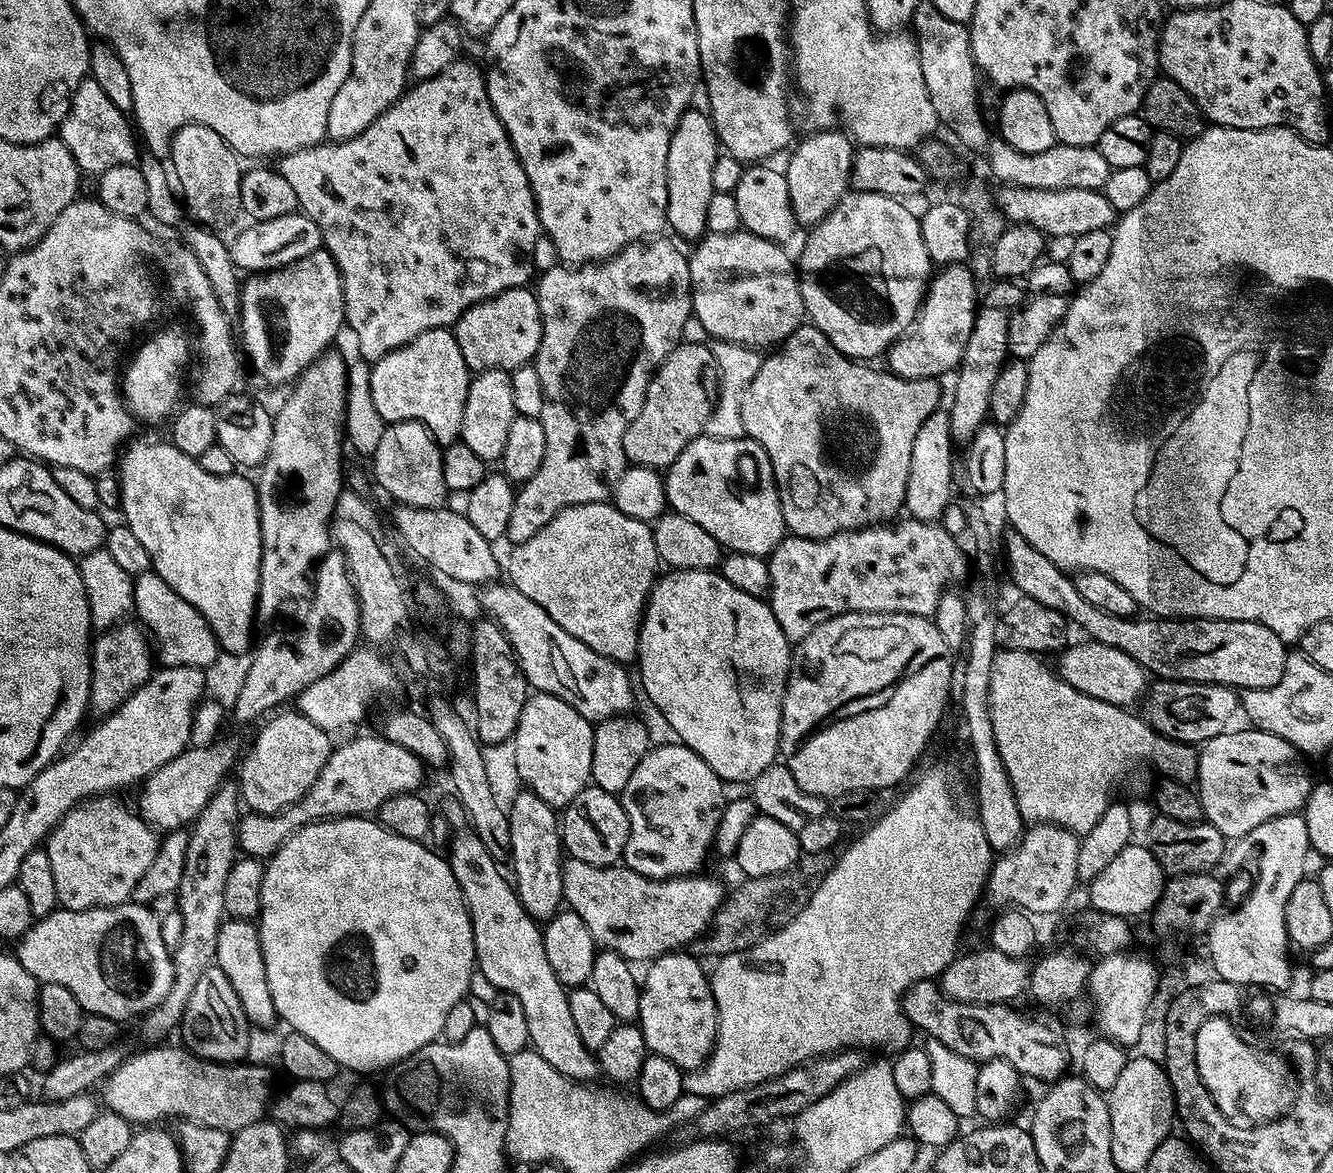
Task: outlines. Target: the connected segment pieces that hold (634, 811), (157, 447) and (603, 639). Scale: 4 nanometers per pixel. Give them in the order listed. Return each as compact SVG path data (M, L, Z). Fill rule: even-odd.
M679 742L671 743L661 748L649 747L642 762L638 762L634 769L634 774L630 774L630 782L626 782L624 791L619 793L630 822L622 864L647 880L675 880L678 876L699 873L708 852L710 856L710 845L715 841L718 822L726 803L725 781L720 780L718 774L714 774L714 770L710 770L710 766L706 766L698 754L694 754L694 750Z
M133 439L123 449L122 455L119 457L119 468L120 508L122 513L124 512L122 520L123 523L130 526L130 530L134 530L134 538L139 538L142 546L146 546L146 550L152 559L152 571L161 576L179 596L186 598L186 602L190 602L190 606L194 606L194 610L198 610L202 614L202 618L206 618L210 630L216 635L217 644L220 645L225 653L244 651L247 653L254 644L254 639L252 640L252 620L255 621L257 619L256 599L260 589L260 567L262 566L260 499L256 497L256 484L253 481L248 481L246 477L240 476L244 474L233 474L231 476L206 474L206 470L202 470L197 457L182 454L182 450L178 450L172 443L164 441L163 444L160 440Z
M599 500L593 504L575 504L569 508L563 508L549 524L542 526L542 530L538 530L538 534L534 534L534 538L526 538L526 542L517 544L511 549L512 557L506 560L506 576L514 587L522 590L522 594L526 594L526 598L538 602L538 606L542 606L542 610L546 610L546 614L550 614L550 618L554 618L554 622L558 622L558 626L566 630L566 634L574 634L578 642L586 642L586 646L590 646L590 650L594 650L598 655L628 666L631 665L631 660L633 663L637 659L640 650L640 624L644 621L644 609L648 607L648 596L658 579L658 573L661 571L659 568L662 568L652 530L653 525L649 521L630 518L630 514L622 514L622 510L618 510L611 502Z

